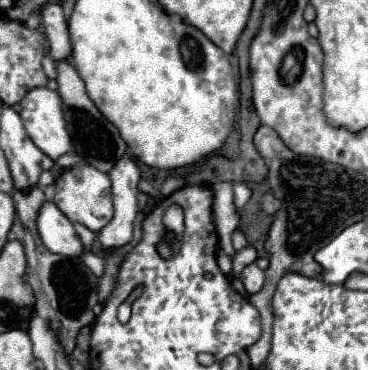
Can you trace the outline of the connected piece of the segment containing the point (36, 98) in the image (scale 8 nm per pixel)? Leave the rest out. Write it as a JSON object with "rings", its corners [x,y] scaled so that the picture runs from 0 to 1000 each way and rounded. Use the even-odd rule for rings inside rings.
{"rings":[[[125,235],[87,241],[71,251],[54,284],[65,349],[114,414],[152,435],[163,419],[196,408],[196,376],[179,349],[168,268],[152,246]]]}

